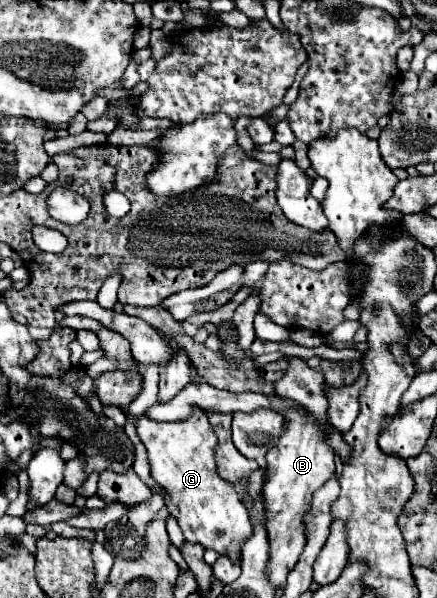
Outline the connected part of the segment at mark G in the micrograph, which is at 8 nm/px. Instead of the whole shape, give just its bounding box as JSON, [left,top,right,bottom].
[136,411,250,559]

